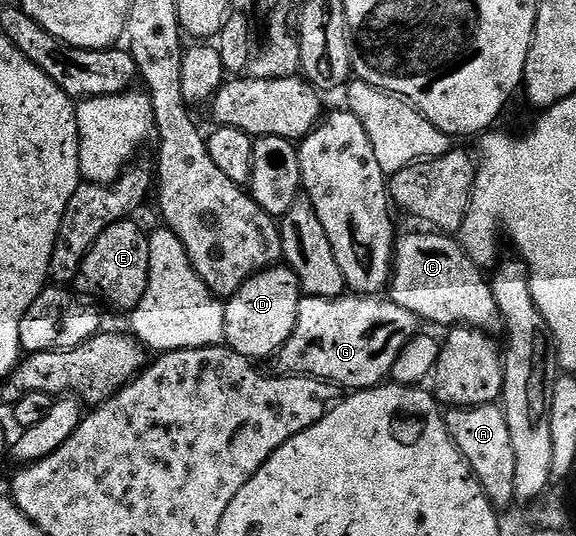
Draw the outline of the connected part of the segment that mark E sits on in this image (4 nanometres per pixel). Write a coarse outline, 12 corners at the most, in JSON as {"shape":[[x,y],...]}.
{"shape":[[110,224],[84,257],[88,281],[114,309],[146,292],[149,235]]}

